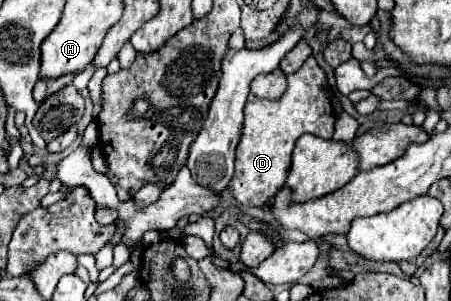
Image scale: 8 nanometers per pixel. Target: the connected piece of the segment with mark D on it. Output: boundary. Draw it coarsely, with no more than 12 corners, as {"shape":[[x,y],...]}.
{"shape":[[316,58],[282,98],[246,106],[230,188],[270,204],[304,132],[332,138],[326,72]]}

